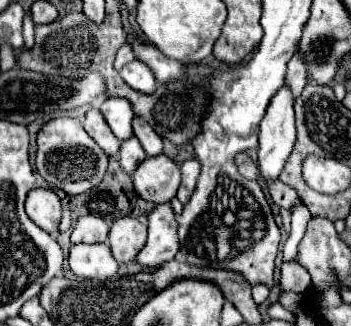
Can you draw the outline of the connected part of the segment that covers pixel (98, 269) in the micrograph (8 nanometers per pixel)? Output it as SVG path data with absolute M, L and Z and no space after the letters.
M106 243L72 245L68 255L70 271L82 279L112 279L118 273L118 261Z

